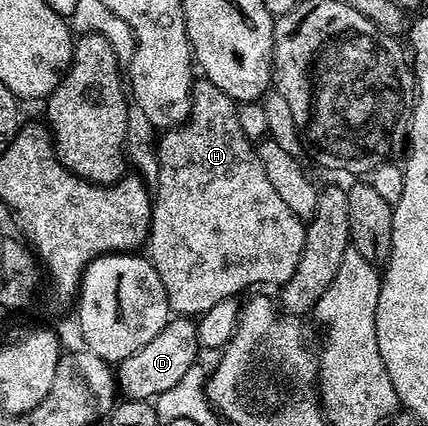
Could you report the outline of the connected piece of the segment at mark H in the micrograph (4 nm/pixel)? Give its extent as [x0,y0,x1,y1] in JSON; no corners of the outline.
[146,78,305,318]

